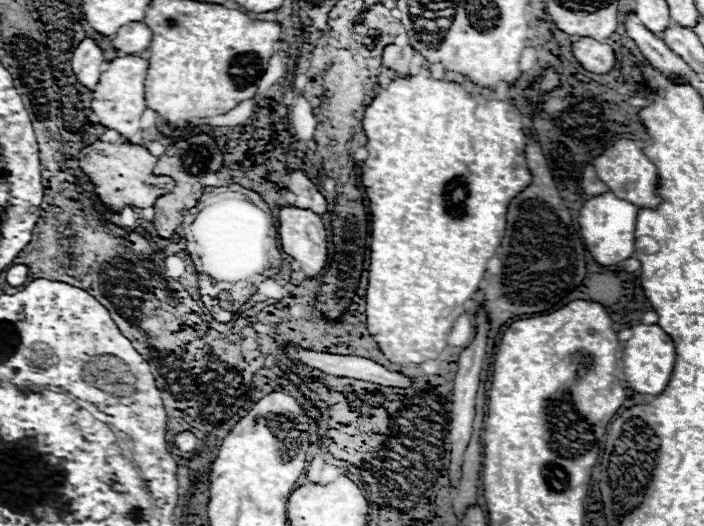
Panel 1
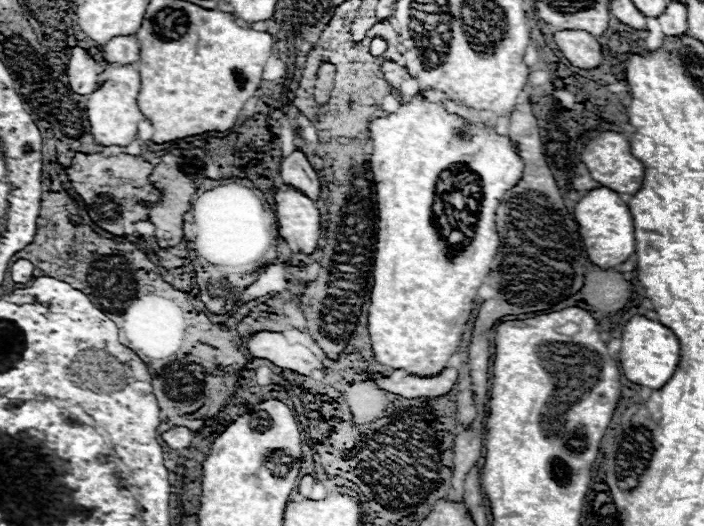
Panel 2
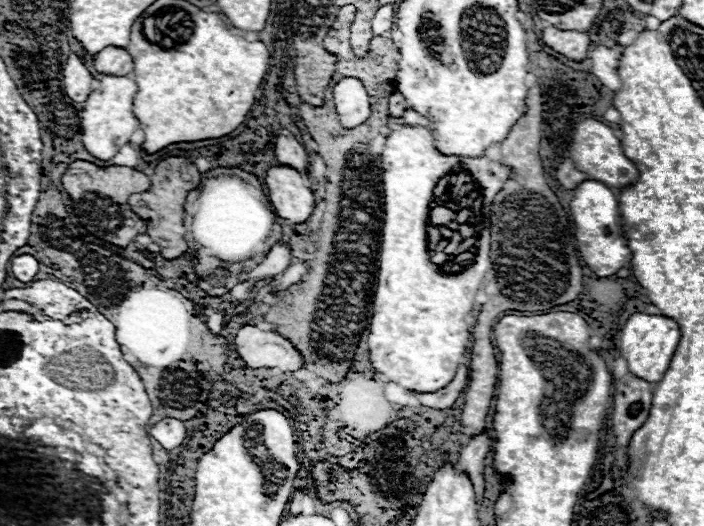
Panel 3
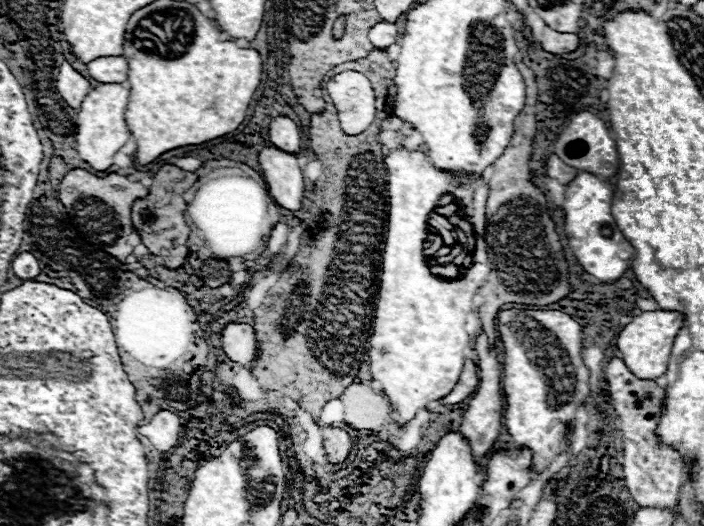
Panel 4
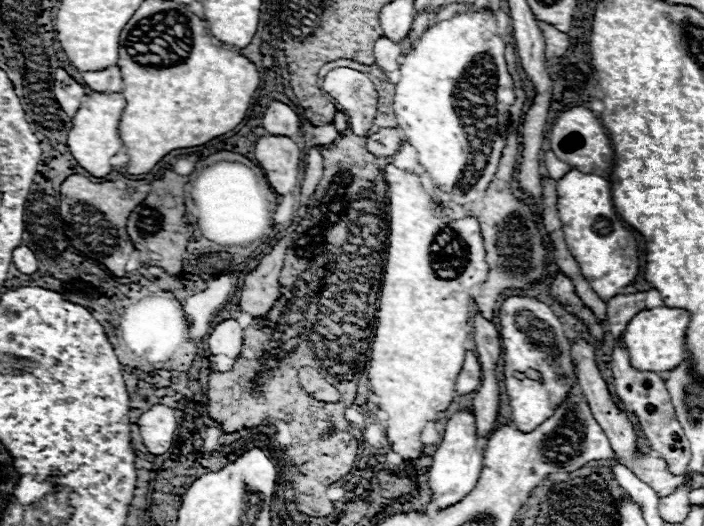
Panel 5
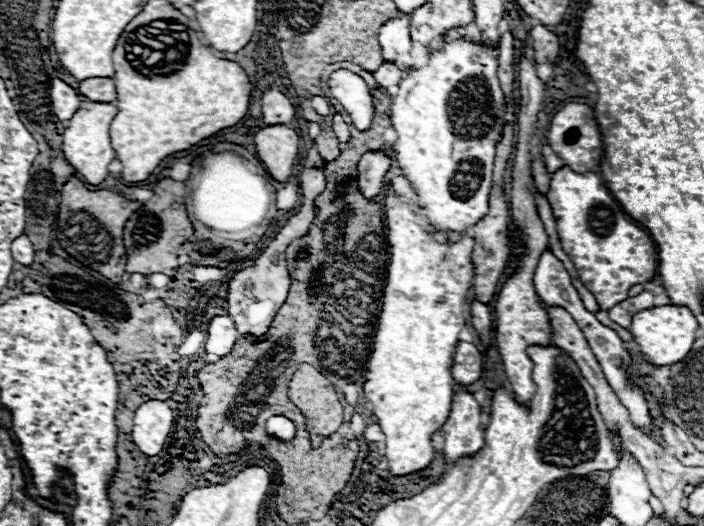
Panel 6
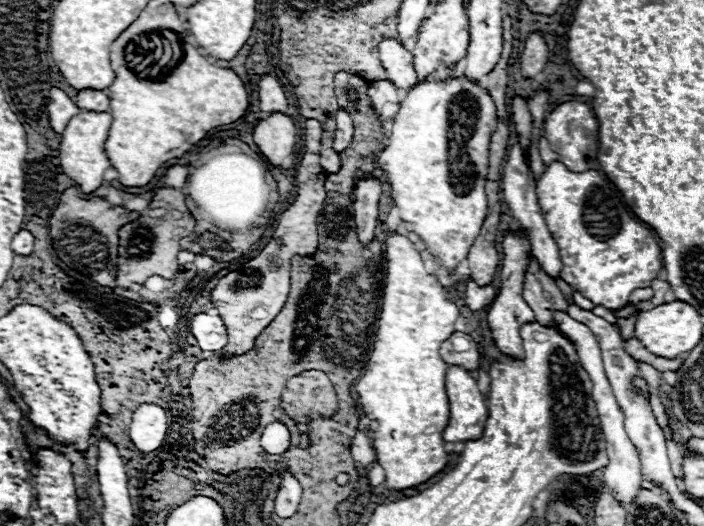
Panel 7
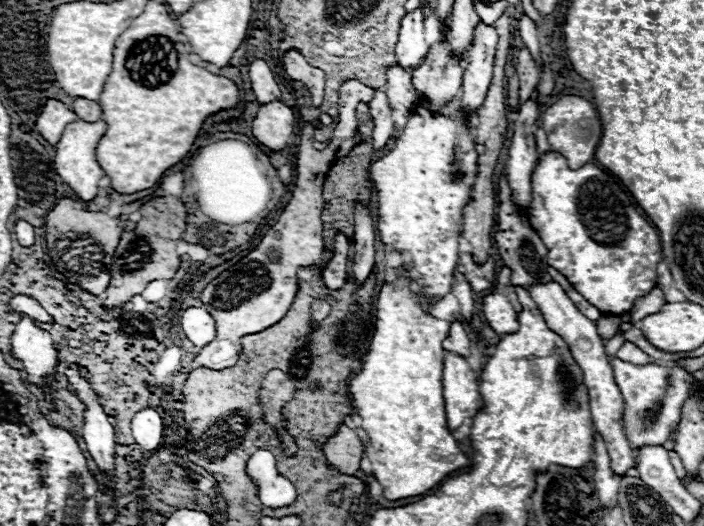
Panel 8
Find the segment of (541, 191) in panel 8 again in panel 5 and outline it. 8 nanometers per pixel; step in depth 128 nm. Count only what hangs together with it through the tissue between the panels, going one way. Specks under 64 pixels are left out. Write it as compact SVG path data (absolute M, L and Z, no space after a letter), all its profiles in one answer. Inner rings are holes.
M570 170L564 178L560 178L556 182L556 192L558 192L558 214L562 220L564 238L566 238L568 250L572 252L574 260L580 264L582 276L586 280L590 280L590 286L594 288L594 292L600 294L602 300L614 298L620 288L632 284L632 280L638 276L638 272L640 272L640 254L638 254L640 246L638 246L636 236L624 226L624 222L620 220L620 216L614 210L610 182L604 180L602 176L596 176L596 174L582 174L578 170Z

